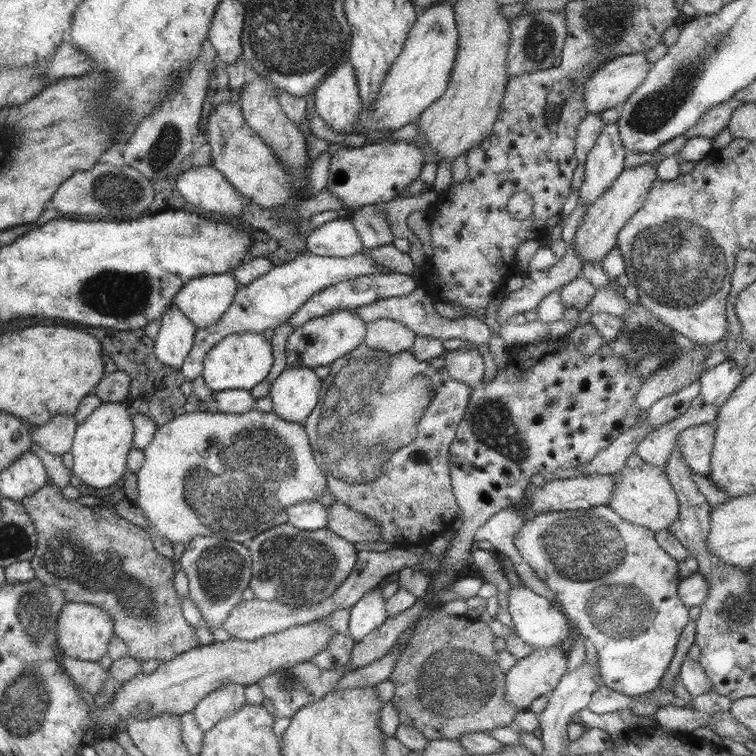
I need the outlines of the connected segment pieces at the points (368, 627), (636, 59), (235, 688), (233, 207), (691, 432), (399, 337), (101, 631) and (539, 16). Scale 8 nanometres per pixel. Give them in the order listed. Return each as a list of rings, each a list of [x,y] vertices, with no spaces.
[[[383,585],[373,588],[351,606],[348,636],[356,642],[361,641],[386,620],[387,600],[382,595],[382,589]]]
[[[636,52],[605,62],[585,84],[585,105],[589,113],[620,108],[646,80],[649,60],[646,53]]]
[[[229,682],[206,695],[193,710],[200,730],[208,733],[217,722],[246,704],[244,684]]]
[[[214,165],[193,166],[175,176],[175,182],[179,194],[186,198],[190,204],[196,208],[204,208],[207,214],[216,212],[225,219],[235,221],[242,214],[245,206],[252,203],[241,192],[238,192]]]
[[[711,423],[689,426],[678,434],[675,450],[696,474],[706,475],[711,467],[715,435],[716,427]]]
[[[382,318],[366,324],[364,344],[392,354],[410,351],[417,335],[400,322]]]
[[[67,602],[58,617],[57,643],[63,654],[99,662],[107,654],[110,641],[115,635],[112,617],[100,606],[92,603]]]
[[[537,10],[524,13],[510,20],[510,24],[511,43],[506,59],[510,78],[522,73],[552,68],[556,58],[563,56],[567,37],[567,18],[564,15],[564,10],[562,12]]]

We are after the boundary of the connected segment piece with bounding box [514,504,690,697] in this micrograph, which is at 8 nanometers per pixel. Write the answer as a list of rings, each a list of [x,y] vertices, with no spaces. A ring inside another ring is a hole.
[[[601,504],[588,510],[538,513],[532,520],[527,520],[523,524],[520,532],[514,538],[514,544],[524,557],[524,560],[534,569],[536,576],[543,580],[552,589],[552,592],[556,593],[560,608],[567,616],[569,623],[577,626],[578,632],[593,642],[599,654],[599,672],[601,672],[603,684],[612,690],[616,690],[616,692],[621,692],[623,695],[631,697],[655,690],[661,683],[665,670],[668,670],[672,660],[676,659],[673,654],[676,650],[677,642],[682,634],[682,629],[690,620],[689,606],[684,604],[679,595],[679,582],[682,577],[678,572],[679,561],[672,558],[658,544],[655,533],[648,528],[636,526],[636,524],[624,520],[613,508],[610,508],[610,505]]]

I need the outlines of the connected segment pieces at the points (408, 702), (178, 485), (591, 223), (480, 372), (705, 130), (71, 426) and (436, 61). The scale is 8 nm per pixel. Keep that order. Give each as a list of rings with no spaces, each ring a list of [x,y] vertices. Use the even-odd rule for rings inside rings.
[[[443,610],[426,611],[407,633],[410,636],[407,645],[389,678],[395,686],[392,702],[397,706],[401,722],[418,728],[426,740],[460,740],[466,732],[510,728],[520,711],[505,699],[506,673],[498,662],[499,651],[494,647],[496,637],[483,621],[468,616],[466,619],[460,624],[458,616],[449,616]]]
[[[209,408],[200,411],[176,416],[166,424],[159,425],[154,440],[143,450],[145,454],[144,464],[136,473],[139,490],[139,497],[134,504],[140,507],[152,526],[148,526],[148,532],[167,538],[172,544],[182,542],[187,545],[196,536],[220,536],[225,540],[232,540],[248,546],[249,543],[262,532],[273,528],[276,525],[287,522],[287,508],[296,502],[320,499],[327,492],[327,478],[323,469],[316,464],[315,454],[312,452],[311,442],[306,429],[301,423],[284,420],[273,411],[259,412],[257,409],[250,409],[244,414],[230,414],[213,411]]]
[[[650,163],[632,168],[626,167],[607,192],[587,208],[583,221],[575,232],[575,238],[569,245],[576,250],[582,264],[584,262],[602,263],[607,254],[615,248],[618,233],[623,226],[644,206],[653,182],[658,178],[656,167]]]
[[[457,348],[445,351],[442,357],[449,375],[454,380],[459,380],[471,388],[482,384],[485,378],[485,364],[477,349]]]
[[[730,97],[726,102],[722,102],[712,107],[706,114],[702,115],[696,126],[693,126],[684,136],[687,139],[694,138],[696,135],[713,139],[718,136],[724,128],[729,126],[732,113],[744,102]]]
[[[72,414],[56,415],[32,428],[31,435],[46,452],[61,456],[71,450],[78,425]]]
[[[445,1],[428,7],[417,16],[404,49],[390,67],[375,102],[361,108],[354,134],[367,134],[373,130],[395,131],[410,122],[416,123],[419,116],[445,93],[458,55],[459,32],[454,5]]]

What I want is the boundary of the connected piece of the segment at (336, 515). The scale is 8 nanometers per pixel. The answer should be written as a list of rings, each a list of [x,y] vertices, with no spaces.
[[[340,501],[329,506],[329,521],[325,528],[353,543],[378,542],[380,539],[380,528],[372,517]]]

